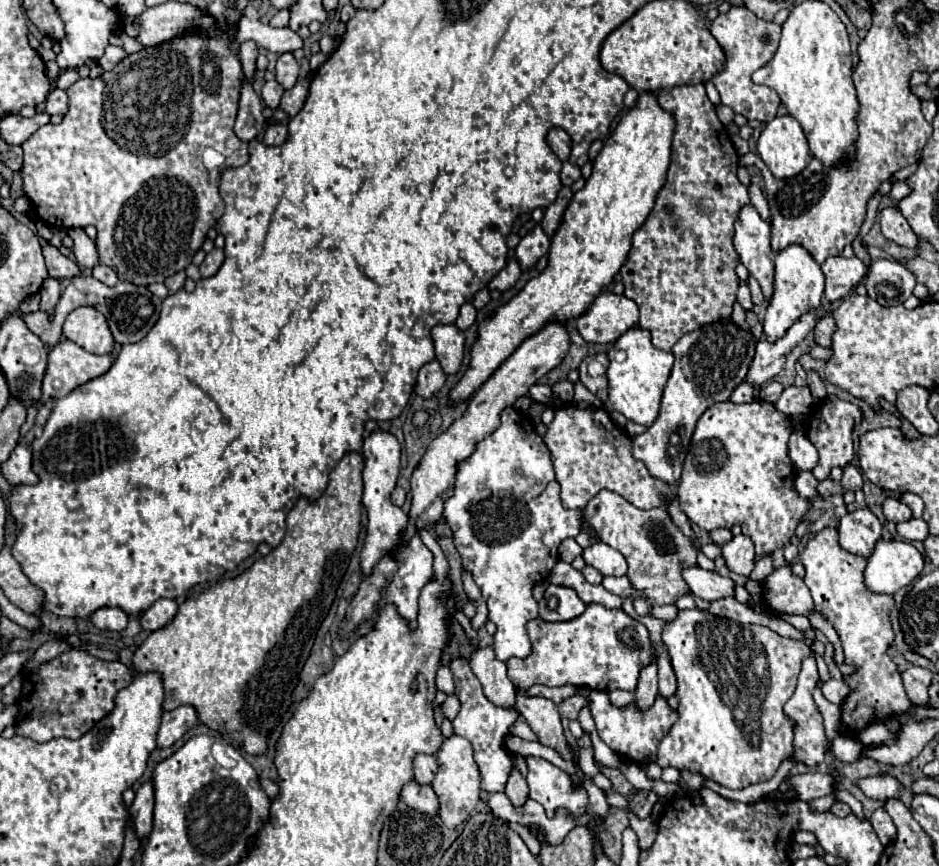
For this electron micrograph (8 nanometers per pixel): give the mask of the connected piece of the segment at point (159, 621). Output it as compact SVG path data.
M156 599L152 605L150 605L150 609L146 609L144 611L144 615L142 615L142 627L146 629L146 631L156 631L156 629L160 629L160 627L164 627L166 623L170 623L172 621L172 617L176 615L176 611L178 611L178 603L176 603L176 599Z

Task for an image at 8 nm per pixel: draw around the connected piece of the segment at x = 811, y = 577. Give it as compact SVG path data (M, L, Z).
M822 529L808 541L798 559L806 569L804 583L812 593L814 609L834 625L844 649L844 663L856 667L852 675L844 675L844 683L850 687L850 693L842 703L840 735L858 739L858 735L872 723L902 715L912 707L910 699L906 697L900 671L896 669L896 663L886 655L894 641L890 623L894 597L868 591L864 585L866 559L844 551L838 545L836 529Z

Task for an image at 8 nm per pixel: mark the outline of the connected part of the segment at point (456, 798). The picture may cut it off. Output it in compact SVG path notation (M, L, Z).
M460 735L448 737L436 757L440 763L440 771L438 771L436 779L432 781L432 787L440 799L438 815L446 827L454 829L470 817L470 813L474 811L474 807L480 801L480 773L478 773L476 761L474 761L474 751L472 751L470 741Z

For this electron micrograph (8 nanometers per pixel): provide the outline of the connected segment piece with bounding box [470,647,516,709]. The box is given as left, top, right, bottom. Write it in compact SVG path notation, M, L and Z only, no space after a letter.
M480 647L470 657L470 667L482 683L484 695L500 707L514 709L516 689L506 675L506 665L494 657L492 647Z

